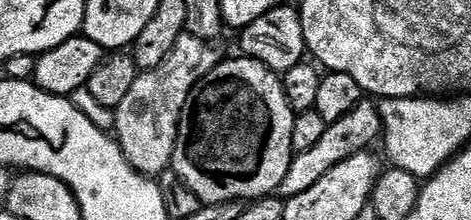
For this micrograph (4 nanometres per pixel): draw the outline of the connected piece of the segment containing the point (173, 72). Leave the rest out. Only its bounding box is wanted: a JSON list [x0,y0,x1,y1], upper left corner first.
[113,32,221,179]

